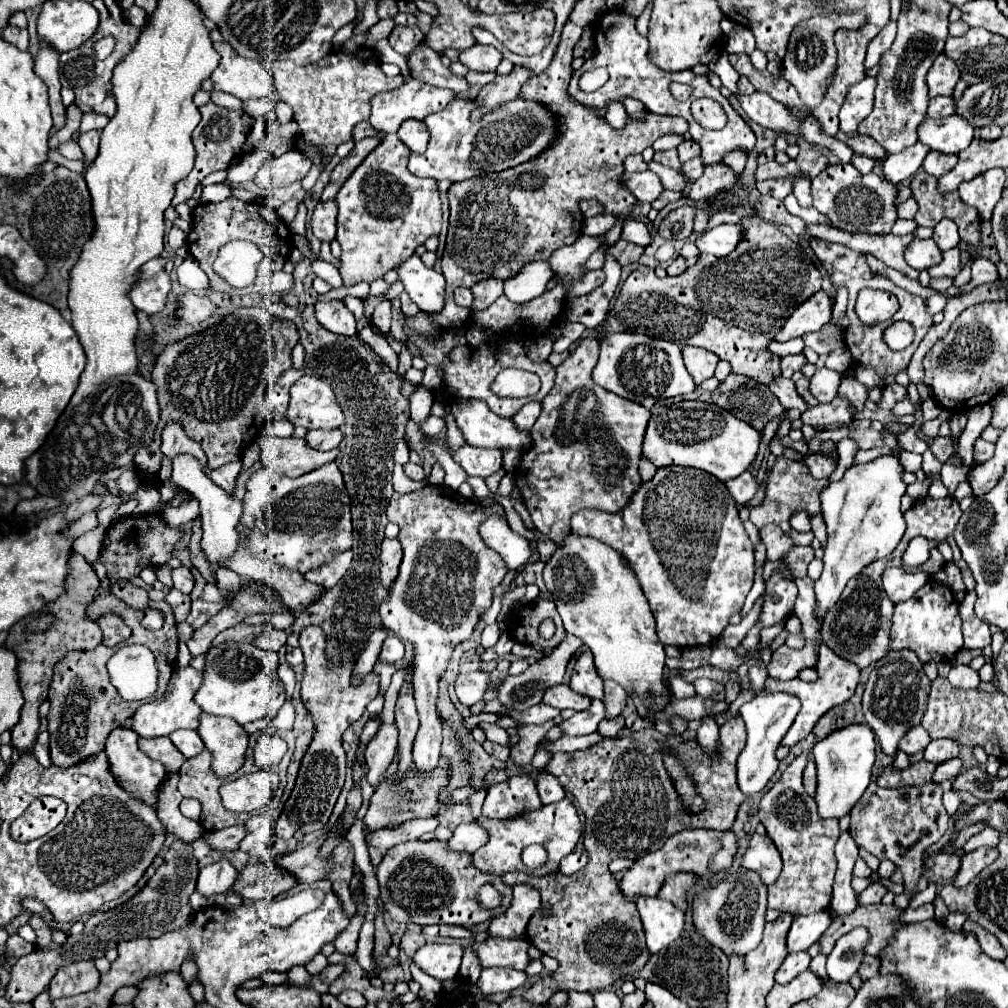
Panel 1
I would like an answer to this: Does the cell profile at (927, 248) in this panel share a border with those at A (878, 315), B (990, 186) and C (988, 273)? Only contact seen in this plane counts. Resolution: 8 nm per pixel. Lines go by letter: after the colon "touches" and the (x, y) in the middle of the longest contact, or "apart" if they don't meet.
A: apart
B: apart
C: apart

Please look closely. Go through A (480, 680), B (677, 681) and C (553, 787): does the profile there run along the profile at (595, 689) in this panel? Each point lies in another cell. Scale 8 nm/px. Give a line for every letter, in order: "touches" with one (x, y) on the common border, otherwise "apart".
A: apart
B: apart
C: apart

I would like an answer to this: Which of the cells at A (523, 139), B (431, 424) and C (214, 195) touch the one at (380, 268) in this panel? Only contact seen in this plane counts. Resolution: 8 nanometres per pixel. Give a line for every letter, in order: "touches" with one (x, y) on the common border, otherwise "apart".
A: touches (414, 174)
B: apart
C: apart

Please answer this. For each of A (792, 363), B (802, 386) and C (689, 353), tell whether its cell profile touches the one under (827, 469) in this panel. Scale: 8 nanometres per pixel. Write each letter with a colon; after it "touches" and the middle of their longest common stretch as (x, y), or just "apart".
A: apart
B: apart
C: apart

